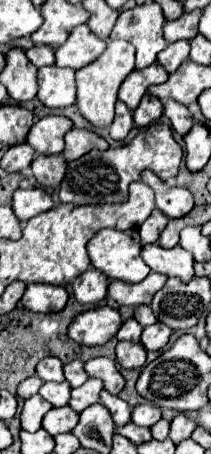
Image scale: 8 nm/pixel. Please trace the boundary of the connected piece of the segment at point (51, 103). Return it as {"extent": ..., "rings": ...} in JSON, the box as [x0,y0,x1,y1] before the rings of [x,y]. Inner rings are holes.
{"extent":[38,66,76,108],"rings":[[[46,66],[38,70],[38,100],[48,108],[64,108],[76,102],[74,70]]]}

